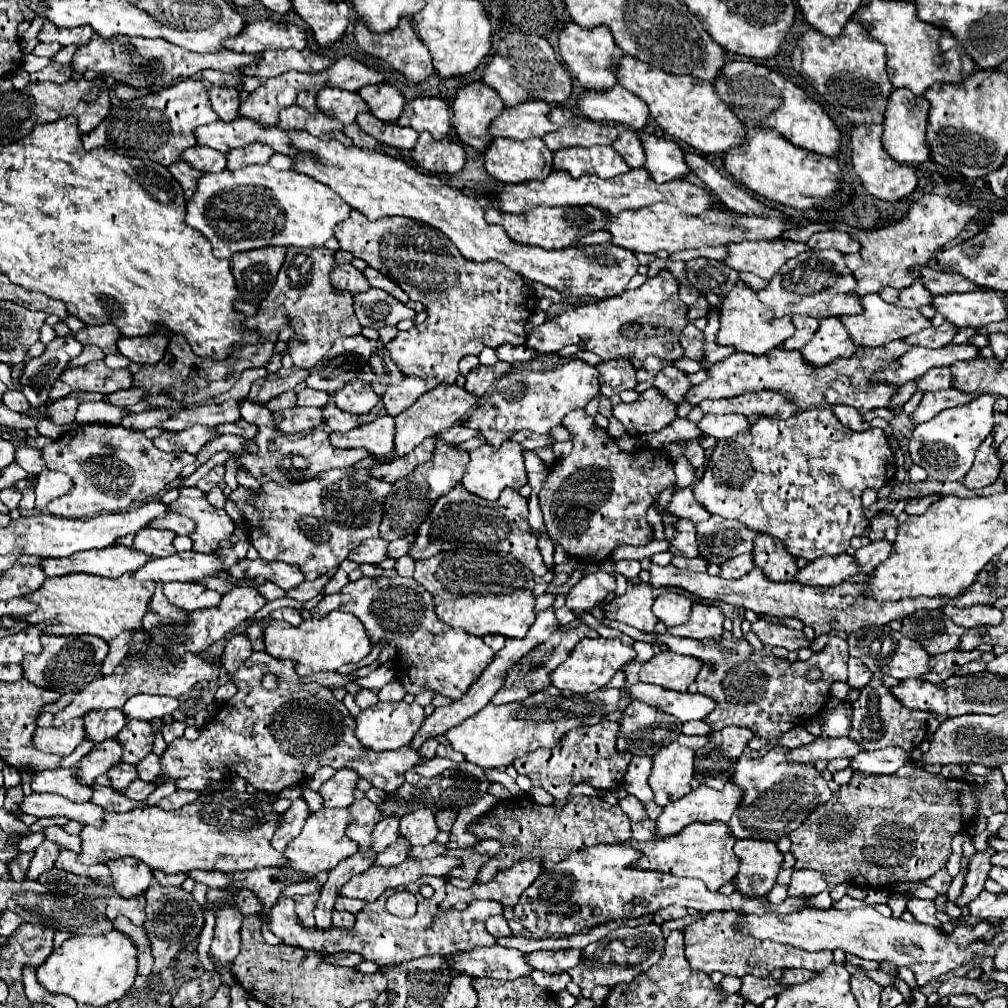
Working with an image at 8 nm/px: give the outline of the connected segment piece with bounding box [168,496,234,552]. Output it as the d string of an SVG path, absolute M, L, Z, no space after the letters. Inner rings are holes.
M180 496L168 508L170 512L184 514L196 522L196 530L192 534L196 552L214 552L218 542L226 540L234 532L232 518L224 510L212 508L204 498Z

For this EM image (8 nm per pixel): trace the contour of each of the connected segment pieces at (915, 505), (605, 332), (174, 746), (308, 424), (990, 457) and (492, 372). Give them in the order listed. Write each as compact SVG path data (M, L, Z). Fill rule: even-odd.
M932 494L932 496L918 496L918 498L910 498L906 500L906 506L904 506L904 512L908 514L922 514L926 512L934 502L938 502L942 496L940 494Z
M658 272L654 278L648 278L638 290L626 290L620 296L608 300L566 310L558 316L548 318L528 336L528 346L536 352L558 352L562 346L584 344L586 350L598 354L602 360L612 358L640 358L658 356L666 360L680 360L684 348L678 344L678 338L687 325L688 306L678 296L678 282L670 272Z
M252 652L252 656L232 676L232 682L236 684L238 692L220 706L220 710L212 716L212 720L206 726L200 728L200 736L196 740L176 738L168 746L168 750L160 756L164 768L164 780L158 780L158 784L170 778L178 780L186 776L202 776L206 780L228 780L236 772L238 776L254 784L258 790L280 792L288 784L306 780L320 766L332 766L334 770L352 768L360 774L360 778L372 782L372 786L386 792L394 792L404 784L406 772L414 770L418 764L424 762L422 754L410 746L398 750L386 750L386 752L374 752L372 748L366 748L356 736L354 718L350 716L348 708L334 698L332 688L318 686L316 682L302 684L300 676L296 674L296 664L292 660L280 660L270 656L268 652ZM268 672L280 676L278 692L264 692L264 688L260 688L260 678Z
M288 408L274 412L274 424L280 432L290 434L290 432L300 432L308 428L322 428L322 412L324 408Z
M988 436L980 448L976 450L976 460L972 466L972 472L968 472L968 476L964 478L964 484L968 488L984 488L988 484L994 484L1000 476L1000 468L1002 468L1002 460L996 454L996 446L994 446L994 438Z
M498 362L494 366L484 366L484 364L478 364L468 376L466 376L466 388L468 392L476 392L476 396L484 396L488 392L488 388L500 380L506 372L510 370L510 364L508 362Z

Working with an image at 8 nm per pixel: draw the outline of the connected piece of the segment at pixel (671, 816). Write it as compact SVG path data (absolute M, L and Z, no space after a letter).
M728 782L724 790L714 790L708 786L698 786L684 798L668 804L658 816L658 834L672 836L692 822L728 822L734 810L740 806L744 790Z

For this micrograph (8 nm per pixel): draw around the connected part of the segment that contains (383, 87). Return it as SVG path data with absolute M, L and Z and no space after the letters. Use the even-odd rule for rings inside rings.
M384 82L374 86L364 86L358 94L370 106L370 112L384 122L394 122L402 114L404 94L394 84Z

